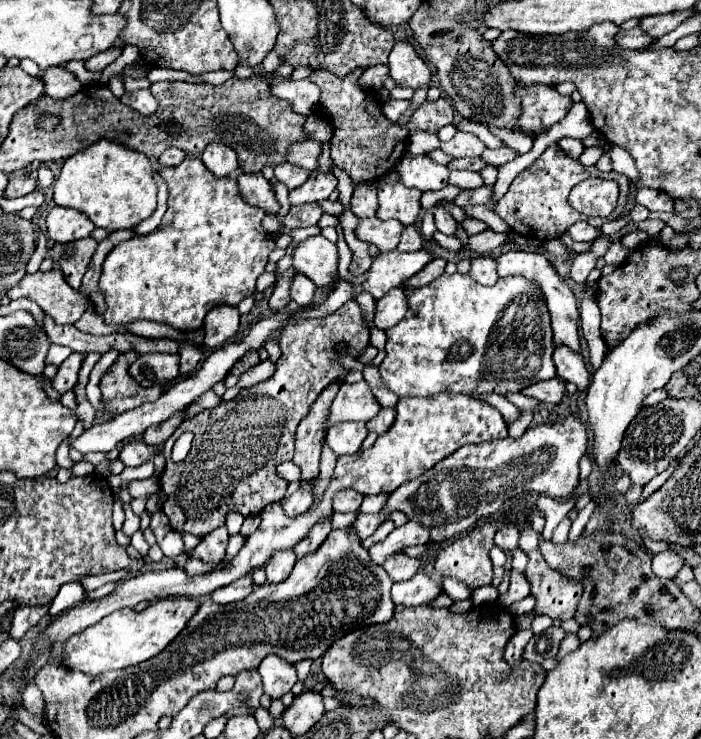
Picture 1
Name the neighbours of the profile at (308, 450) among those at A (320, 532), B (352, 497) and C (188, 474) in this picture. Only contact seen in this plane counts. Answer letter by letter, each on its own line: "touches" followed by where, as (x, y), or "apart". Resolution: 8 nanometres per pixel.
A: apart
B: apart
C: touches (307, 414)

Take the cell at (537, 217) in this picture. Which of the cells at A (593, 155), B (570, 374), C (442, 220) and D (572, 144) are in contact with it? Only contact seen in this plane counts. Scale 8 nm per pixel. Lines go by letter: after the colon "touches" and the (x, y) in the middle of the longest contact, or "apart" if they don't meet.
A: touches (584, 165)
B: apart
C: apart
D: touches (565, 152)

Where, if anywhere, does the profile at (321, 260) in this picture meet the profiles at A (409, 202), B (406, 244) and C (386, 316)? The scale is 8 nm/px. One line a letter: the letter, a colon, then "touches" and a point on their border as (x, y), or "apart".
A: apart
B: apart
C: apart

